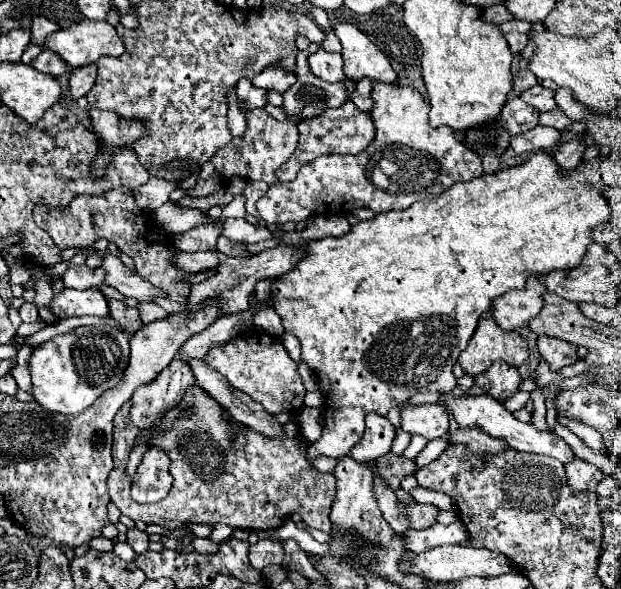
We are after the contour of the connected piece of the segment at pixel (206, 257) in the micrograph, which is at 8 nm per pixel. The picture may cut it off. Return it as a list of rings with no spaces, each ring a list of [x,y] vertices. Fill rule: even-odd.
[[[217,249],[195,253],[179,251],[179,255],[175,255],[175,265],[179,265],[179,269],[183,269],[187,273],[199,273],[199,271],[217,267],[217,261],[219,261],[217,253]]]

